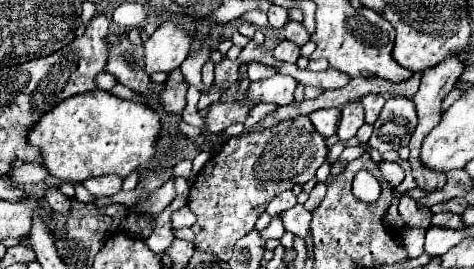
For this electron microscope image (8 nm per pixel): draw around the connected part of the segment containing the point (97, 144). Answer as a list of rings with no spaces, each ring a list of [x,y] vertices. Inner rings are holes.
[[[94,88],[62,100],[46,112],[28,132],[28,144],[38,146],[40,164],[62,182],[80,184],[94,176],[118,174],[126,178],[140,168],[144,172],[156,158],[156,140],[162,132],[158,114],[134,100],[122,100]]]

